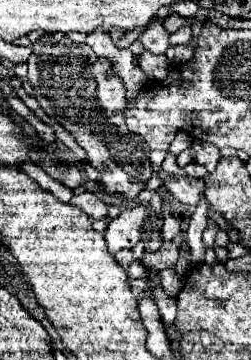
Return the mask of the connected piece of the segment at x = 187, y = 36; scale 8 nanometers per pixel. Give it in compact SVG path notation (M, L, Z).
M191 21L185 23L179 31L171 33L169 41L171 41L171 45L187 45L191 41Z

